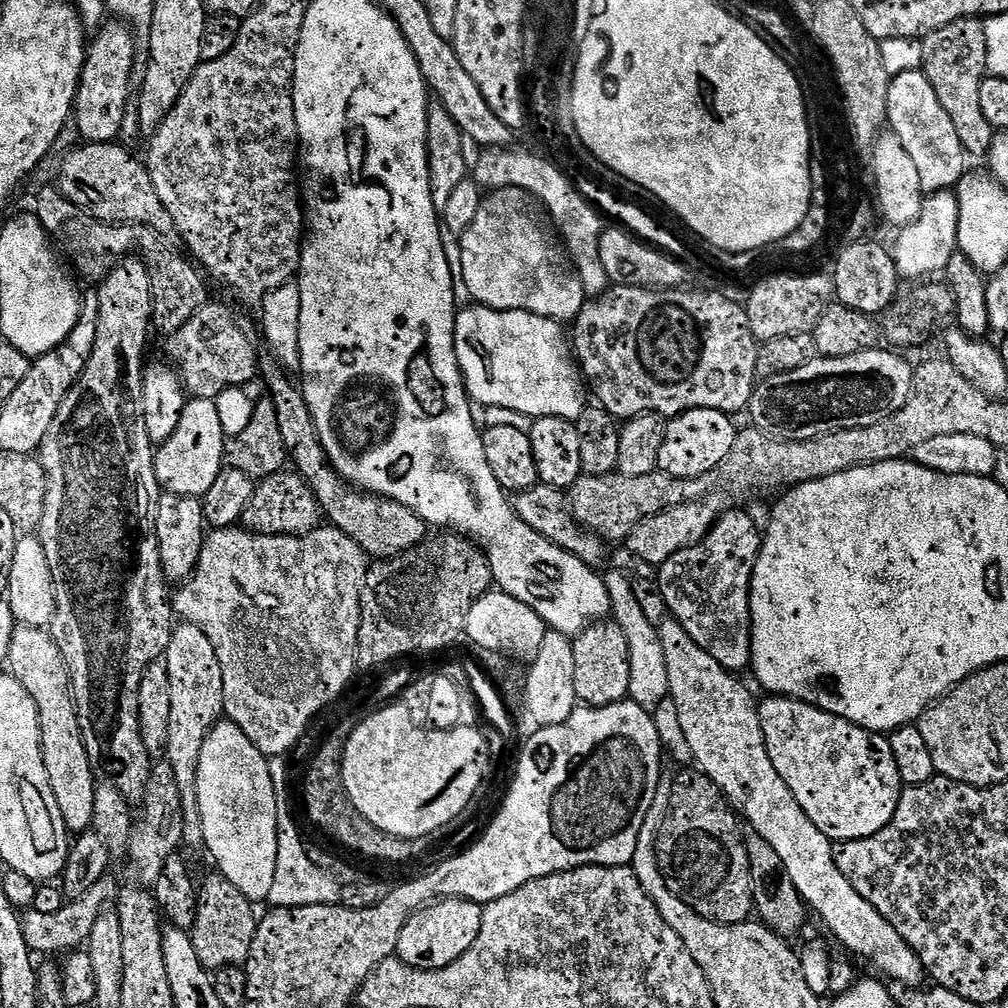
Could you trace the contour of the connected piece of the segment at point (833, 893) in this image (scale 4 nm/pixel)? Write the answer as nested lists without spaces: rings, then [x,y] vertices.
[[[665,618],[659,621],[658,629],[669,672],[670,703],[676,707],[676,720],[696,759],[695,767],[720,787],[742,816],[744,811],[743,819],[752,823],[751,831],[764,836],[766,842],[778,850],[778,858],[782,858],[782,866],[786,866],[786,874],[790,874],[805,905],[824,919],[825,926],[850,951],[865,956],[881,968],[889,981],[897,980],[908,984],[904,986],[909,989],[919,989],[925,983],[926,973],[918,954],[904,941],[902,934],[854,890],[846,874],[838,870],[833,841],[806,818],[802,806],[798,806],[792,791],[782,782],[778,770],[774,770],[774,762],[770,762],[766,750],[757,701],[752,701],[751,694],[736,681],[739,679],[710,658],[678,621]]]

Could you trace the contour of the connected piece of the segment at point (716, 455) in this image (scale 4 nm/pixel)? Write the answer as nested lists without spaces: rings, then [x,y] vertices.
[[[695,408],[680,416],[673,416],[664,429],[662,450],[658,450],[657,469],[670,474],[676,480],[698,478],[714,470],[732,452],[738,431],[732,425],[733,417],[713,408]]]

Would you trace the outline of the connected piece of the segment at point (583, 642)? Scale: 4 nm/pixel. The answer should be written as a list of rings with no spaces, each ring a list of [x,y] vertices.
[[[601,618],[588,625],[572,640],[574,650],[574,690],[581,705],[601,708],[628,696],[630,658],[626,635],[612,618]]]

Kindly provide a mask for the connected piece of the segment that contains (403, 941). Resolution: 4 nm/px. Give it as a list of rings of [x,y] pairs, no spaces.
[[[441,898],[419,908],[406,922],[406,926],[402,926],[395,955],[402,963],[422,970],[438,970],[450,966],[450,962],[462,958],[462,954],[474,946],[474,938],[478,938],[483,917],[483,907],[473,900]]]

